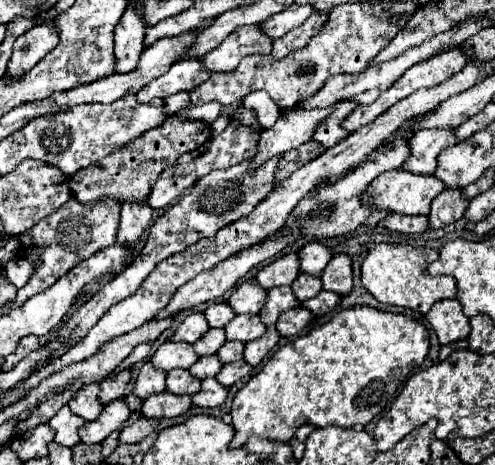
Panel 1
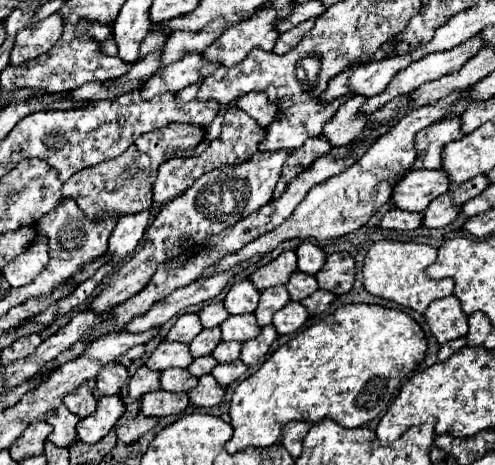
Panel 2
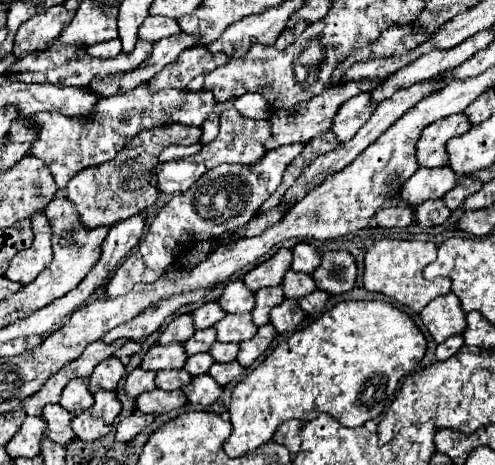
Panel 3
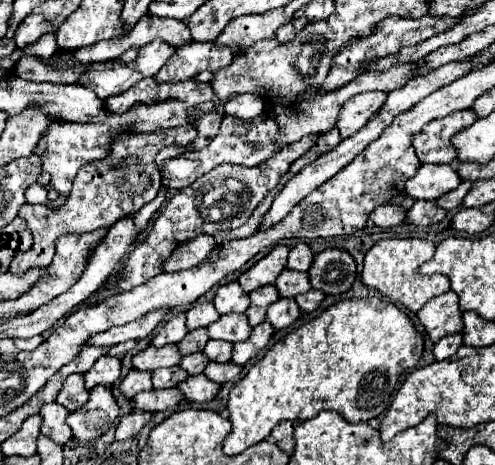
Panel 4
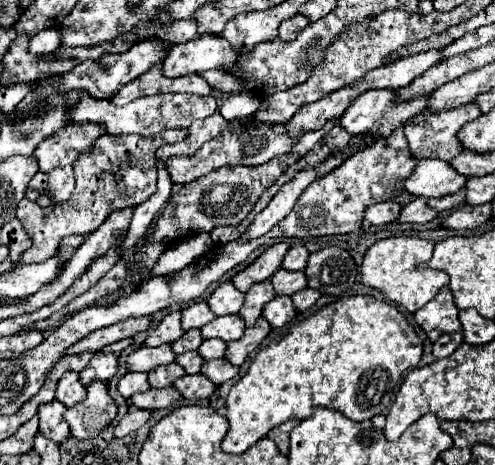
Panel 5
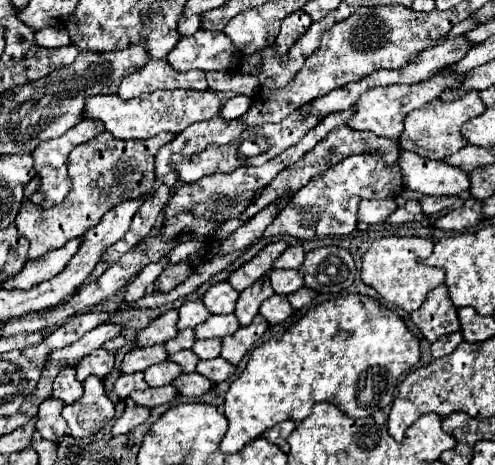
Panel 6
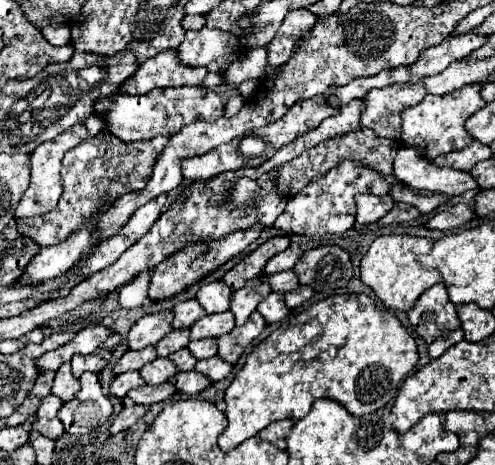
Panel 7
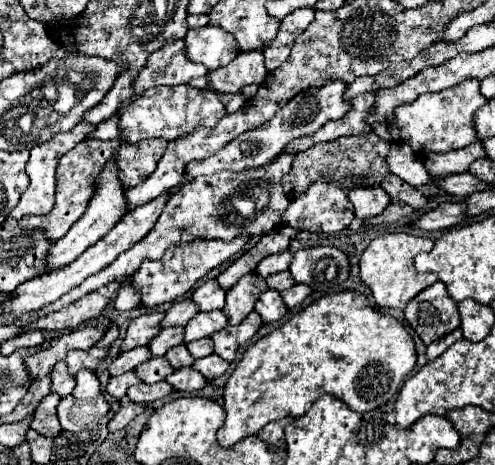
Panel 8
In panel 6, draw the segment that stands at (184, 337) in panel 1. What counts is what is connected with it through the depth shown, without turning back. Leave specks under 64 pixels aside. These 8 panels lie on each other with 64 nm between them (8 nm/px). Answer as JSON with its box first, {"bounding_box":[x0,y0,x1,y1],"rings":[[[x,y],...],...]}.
{"bounding_box":[136,310,178,348],"rings":[[[168,310],[166,314],[158,316],[156,320],[152,320],[146,328],[136,330],[136,348],[144,348],[144,346],[154,346],[154,344],[164,344],[166,340],[176,336],[176,322],[178,322],[178,312],[176,310]]]}

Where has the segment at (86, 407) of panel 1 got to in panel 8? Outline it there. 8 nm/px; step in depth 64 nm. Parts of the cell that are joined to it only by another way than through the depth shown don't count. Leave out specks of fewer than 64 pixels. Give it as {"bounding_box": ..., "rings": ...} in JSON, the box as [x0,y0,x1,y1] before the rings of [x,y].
{"bounding_box":[50,360,76,398],"rings":[[[62,360],[60,364],[56,364],[56,368],[52,368],[50,378],[52,378],[52,392],[60,394],[62,398],[68,396],[68,394],[72,394],[76,382],[74,382],[74,378],[68,374],[64,360]]]}

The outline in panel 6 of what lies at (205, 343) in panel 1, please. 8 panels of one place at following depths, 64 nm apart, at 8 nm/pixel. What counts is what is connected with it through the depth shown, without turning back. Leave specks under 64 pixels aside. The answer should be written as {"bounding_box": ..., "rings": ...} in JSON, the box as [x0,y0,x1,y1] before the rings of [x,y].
{"bounding_box":[164,330,194,354],"rings":[[[182,330],[182,332],[178,332],[172,340],[168,340],[168,342],[164,342],[164,348],[166,348],[166,352],[168,354],[174,354],[174,352],[178,352],[178,350],[184,350],[184,348],[192,348],[192,344],[194,344],[194,330]]]}

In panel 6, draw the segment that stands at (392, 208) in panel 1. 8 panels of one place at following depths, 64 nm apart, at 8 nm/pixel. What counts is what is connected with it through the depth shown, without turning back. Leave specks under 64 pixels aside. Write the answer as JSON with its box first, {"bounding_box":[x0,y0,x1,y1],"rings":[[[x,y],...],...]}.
{"bounding_box":[398,150,470,196],"rings":[[[402,150],[398,158],[404,186],[426,196],[458,196],[470,190],[468,174],[446,162],[422,158],[416,152]]]}

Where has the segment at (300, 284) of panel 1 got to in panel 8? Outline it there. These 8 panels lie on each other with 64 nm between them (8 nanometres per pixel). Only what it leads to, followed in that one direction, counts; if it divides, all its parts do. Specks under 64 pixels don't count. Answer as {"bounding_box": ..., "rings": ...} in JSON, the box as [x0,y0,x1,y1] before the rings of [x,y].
{"bounding_box":[266,270,296,292],"rings":[[[284,270],[284,272],[278,272],[278,274],[272,274],[272,276],[268,276],[268,278],[266,278],[266,284],[268,284],[268,288],[282,292],[282,290],[288,290],[288,288],[292,288],[296,282],[292,280],[290,272],[288,272],[288,270]]]}

